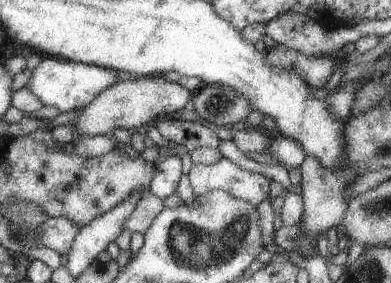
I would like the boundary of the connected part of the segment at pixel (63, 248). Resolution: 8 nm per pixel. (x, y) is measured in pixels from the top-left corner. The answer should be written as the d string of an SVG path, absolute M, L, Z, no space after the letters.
M48 217L39 228L39 243L60 255L68 253L81 228L66 217Z

